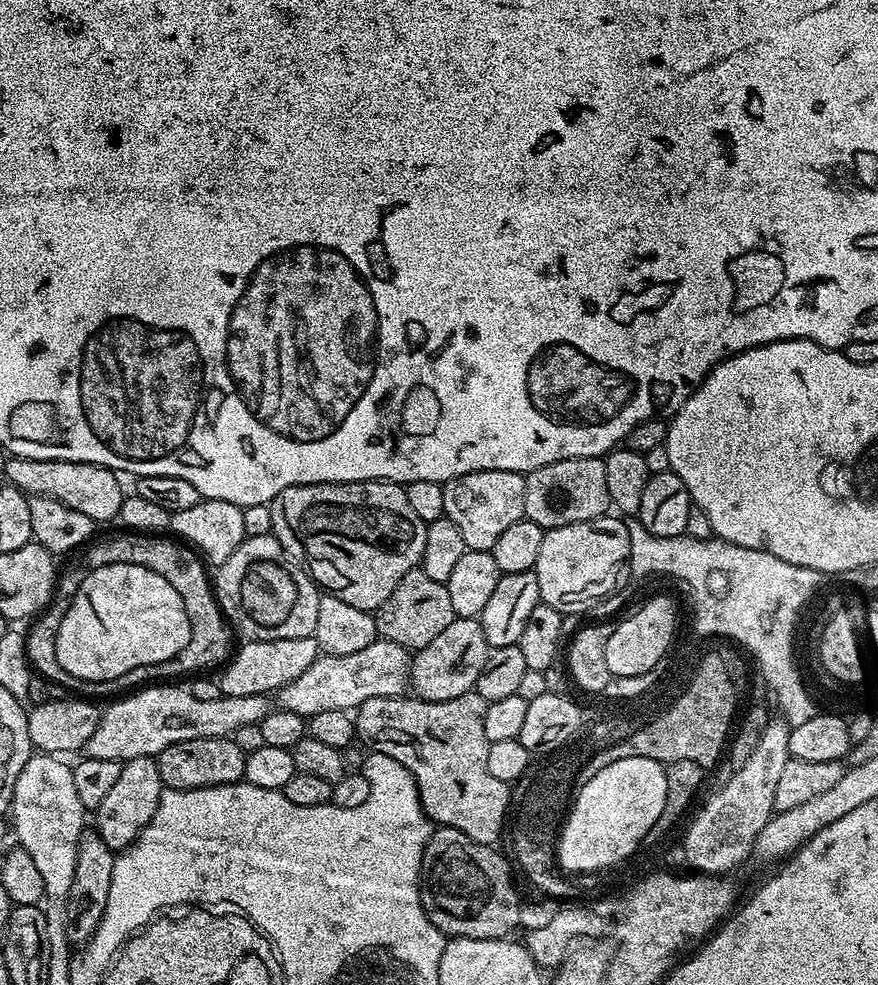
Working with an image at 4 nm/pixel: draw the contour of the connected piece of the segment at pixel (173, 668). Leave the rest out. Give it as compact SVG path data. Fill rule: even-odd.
M131 530L119 531L108 532L105 536L97 535L87 545L87 567L94 569L115 564L129 564L130 566L146 566L146 570L154 570L154 574L162 574L162 578L166 578L166 582L170 582L170 586L174 586L174 590L178 590L178 594L186 606L186 614L190 618L190 642L186 642L183 650L166 662L138 666L134 670L130 670L130 674L122 674L118 678L106 682L83 680L80 684L79 695L84 698L97 698L96 696L112 698L117 694L131 693L133 690L151 685L153 682L168 682L176 678L172 676L188 678L193 674L207 673L204 672L207 668L217 667L216 669L219 669L229 659L234 648L234 643L232 644L234 632L228 623L227 616L220 608L220 603L216 600L214 584L210 579L210 572L207 572L209 569L206 567L205 561L189 545L183 542L177 543L171 535Z

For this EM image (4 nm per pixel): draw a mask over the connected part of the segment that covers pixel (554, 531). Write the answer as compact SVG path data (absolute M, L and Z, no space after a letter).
M605 514L586 522L547 529L542 538L542 547L534 571L543 603L554 606L554 610L565 614L586 611L588 604L596 604L599 600L606 599L611 592L619 590L624 579L629 579L630 534L624 520L616 514Z

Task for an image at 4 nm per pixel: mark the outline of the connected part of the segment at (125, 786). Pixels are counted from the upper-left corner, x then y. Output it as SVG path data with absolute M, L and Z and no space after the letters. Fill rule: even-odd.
M139 756L133 760L125 760L120 765L120 773L114 781L114 787L102 798L102 802L94 810L96 825L94 831L113 850L123 850L140 837L140 831L148 825L158 810L160 796L164 793L164 783L158 774L158 766L151 756Z

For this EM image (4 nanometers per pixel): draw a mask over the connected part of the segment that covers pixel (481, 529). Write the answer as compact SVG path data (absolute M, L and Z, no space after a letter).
M486 470L455 476L444 484L446 506L444 515L462 533L462 542L466 542L470 552L491 552L494 542L514 522L525 519L526 482L518 472L506 470Z

